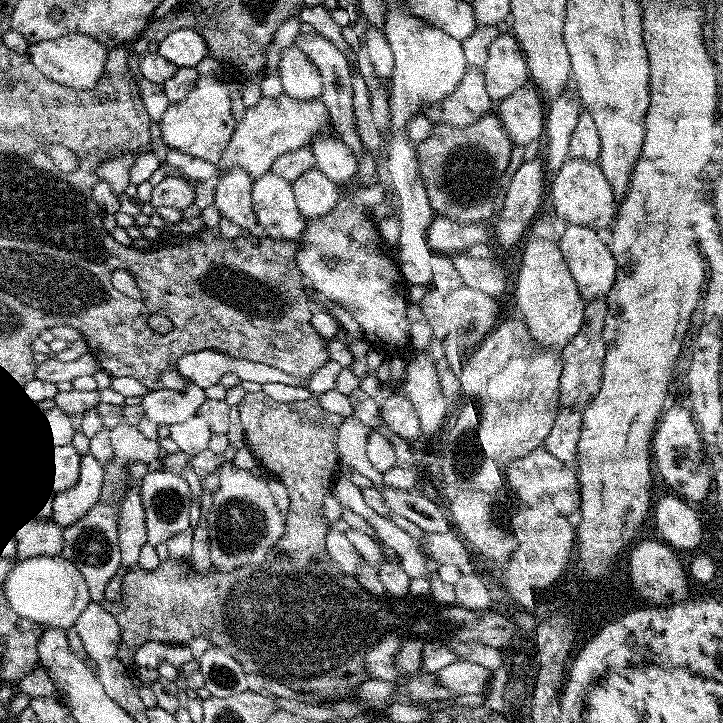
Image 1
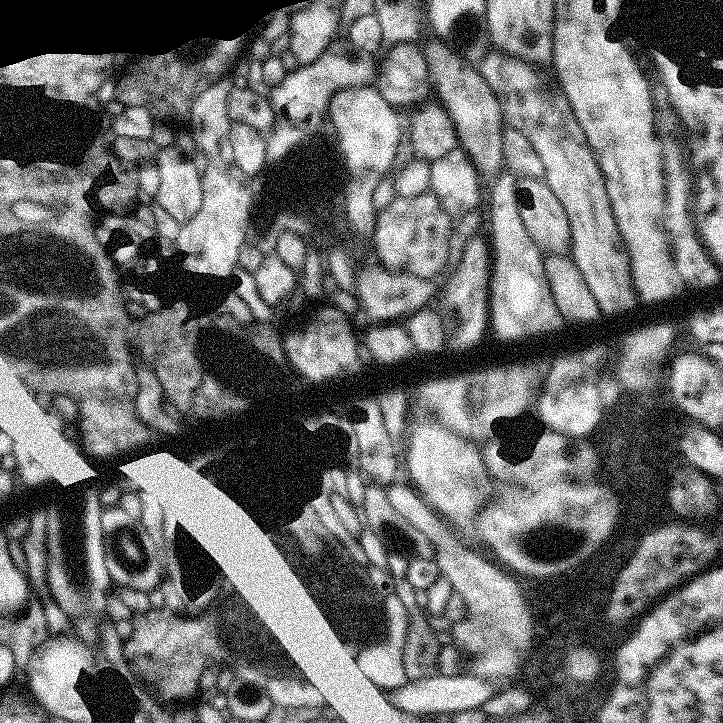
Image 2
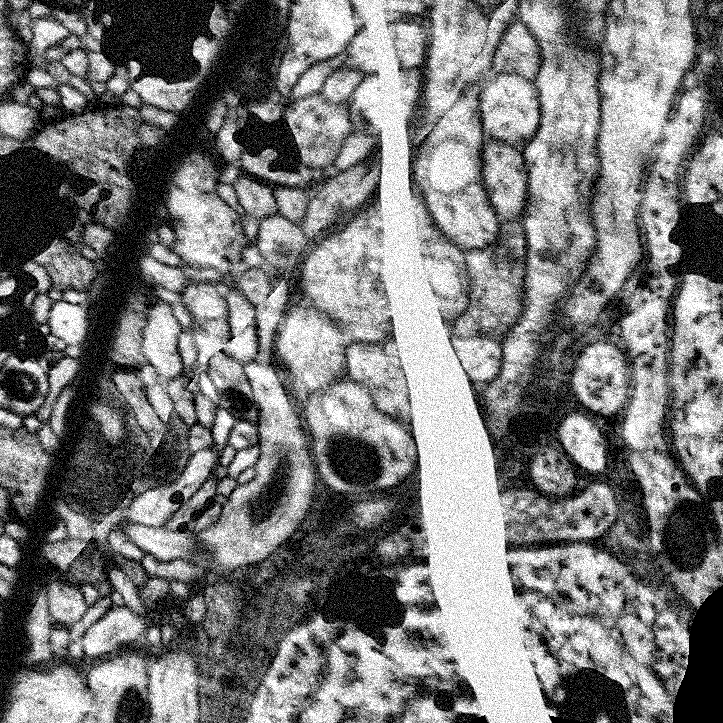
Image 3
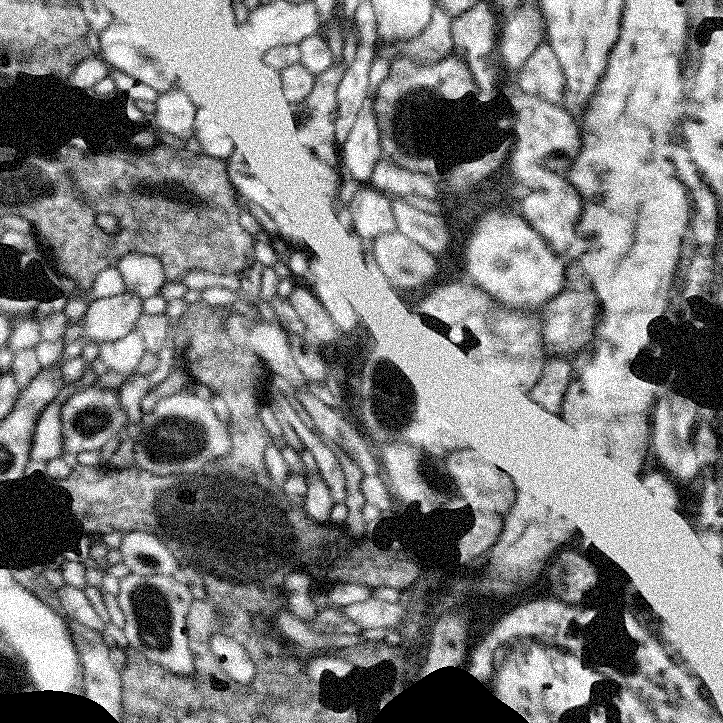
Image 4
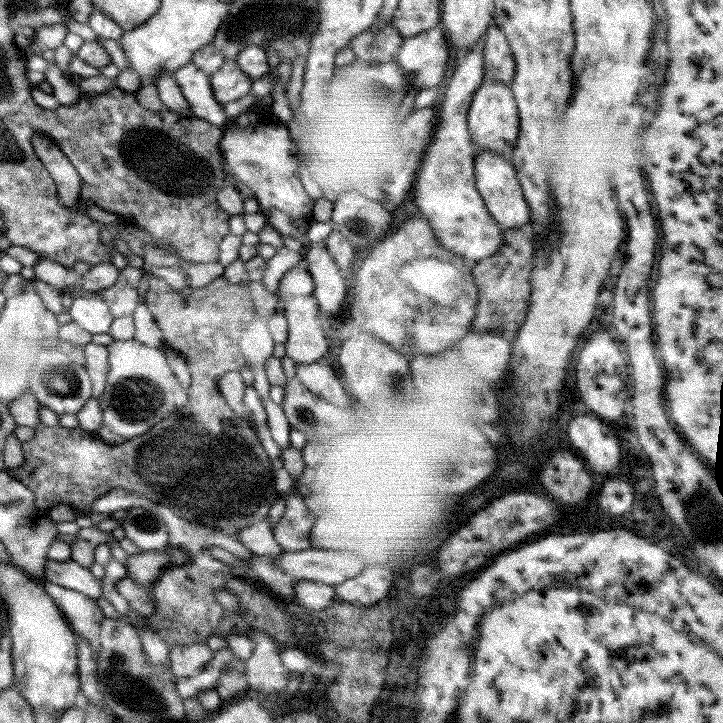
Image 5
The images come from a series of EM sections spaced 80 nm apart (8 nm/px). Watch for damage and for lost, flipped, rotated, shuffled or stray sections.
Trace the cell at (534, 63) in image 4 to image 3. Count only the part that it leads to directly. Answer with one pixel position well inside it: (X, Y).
(519, 56)

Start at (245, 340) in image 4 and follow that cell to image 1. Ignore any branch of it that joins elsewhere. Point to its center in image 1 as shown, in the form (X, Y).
(353, 435)

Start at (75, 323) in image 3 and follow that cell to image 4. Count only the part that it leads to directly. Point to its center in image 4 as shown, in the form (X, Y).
(127, 354)

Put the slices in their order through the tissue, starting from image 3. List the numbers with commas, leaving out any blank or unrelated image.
3, 2, 5, 1, 4

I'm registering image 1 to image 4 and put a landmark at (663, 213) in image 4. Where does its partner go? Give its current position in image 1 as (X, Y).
(678, 285)

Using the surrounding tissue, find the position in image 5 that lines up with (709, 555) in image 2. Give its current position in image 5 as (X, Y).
(565, 521)

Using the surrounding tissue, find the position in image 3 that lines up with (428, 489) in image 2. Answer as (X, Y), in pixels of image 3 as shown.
(288, 367)

